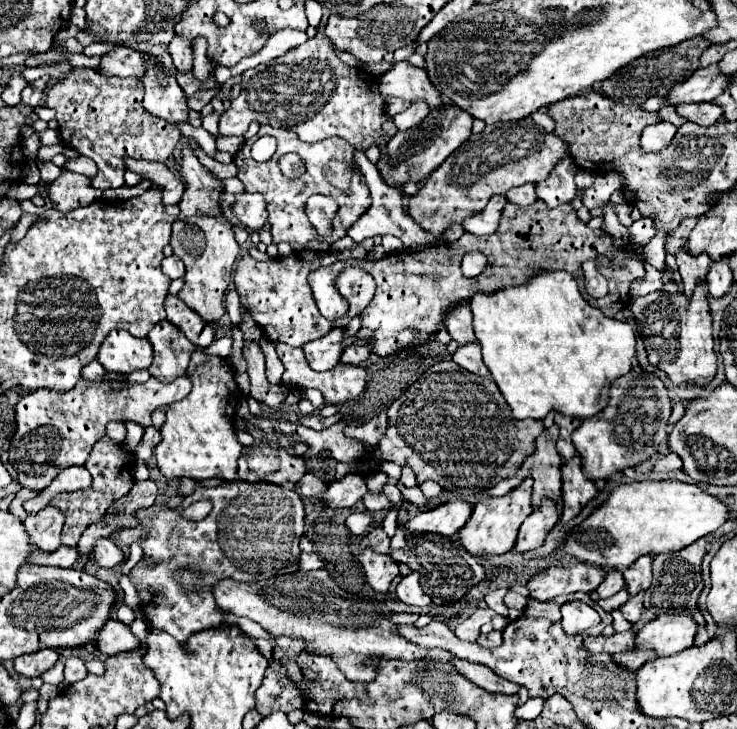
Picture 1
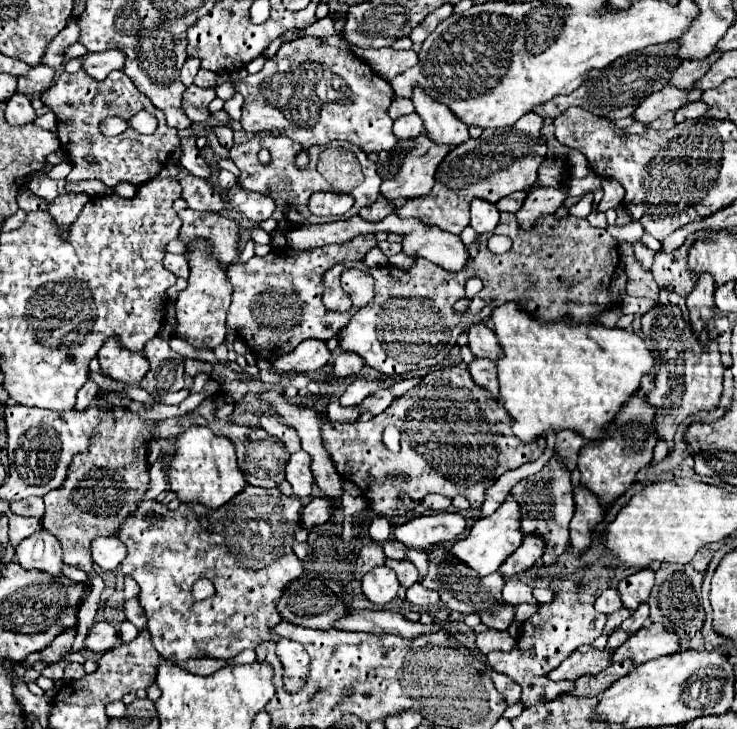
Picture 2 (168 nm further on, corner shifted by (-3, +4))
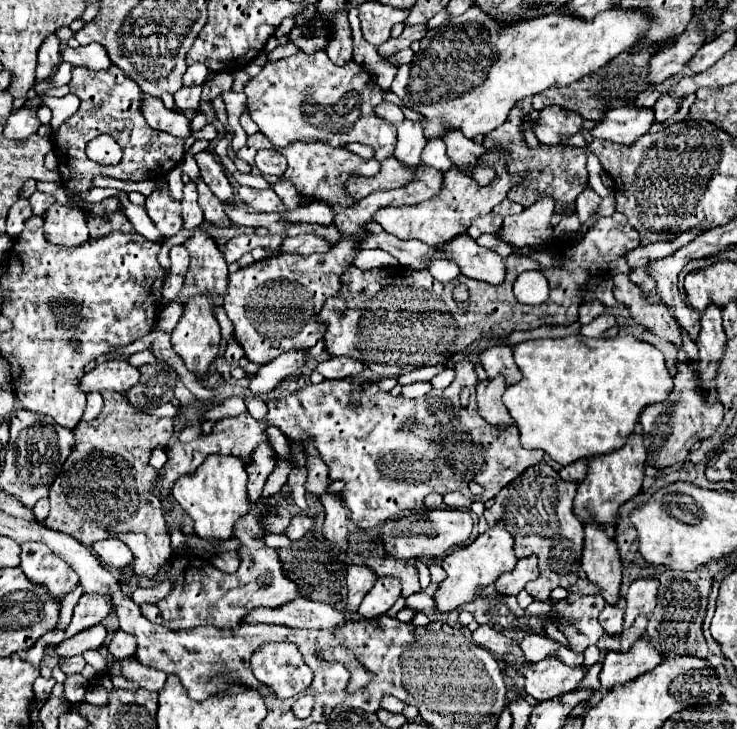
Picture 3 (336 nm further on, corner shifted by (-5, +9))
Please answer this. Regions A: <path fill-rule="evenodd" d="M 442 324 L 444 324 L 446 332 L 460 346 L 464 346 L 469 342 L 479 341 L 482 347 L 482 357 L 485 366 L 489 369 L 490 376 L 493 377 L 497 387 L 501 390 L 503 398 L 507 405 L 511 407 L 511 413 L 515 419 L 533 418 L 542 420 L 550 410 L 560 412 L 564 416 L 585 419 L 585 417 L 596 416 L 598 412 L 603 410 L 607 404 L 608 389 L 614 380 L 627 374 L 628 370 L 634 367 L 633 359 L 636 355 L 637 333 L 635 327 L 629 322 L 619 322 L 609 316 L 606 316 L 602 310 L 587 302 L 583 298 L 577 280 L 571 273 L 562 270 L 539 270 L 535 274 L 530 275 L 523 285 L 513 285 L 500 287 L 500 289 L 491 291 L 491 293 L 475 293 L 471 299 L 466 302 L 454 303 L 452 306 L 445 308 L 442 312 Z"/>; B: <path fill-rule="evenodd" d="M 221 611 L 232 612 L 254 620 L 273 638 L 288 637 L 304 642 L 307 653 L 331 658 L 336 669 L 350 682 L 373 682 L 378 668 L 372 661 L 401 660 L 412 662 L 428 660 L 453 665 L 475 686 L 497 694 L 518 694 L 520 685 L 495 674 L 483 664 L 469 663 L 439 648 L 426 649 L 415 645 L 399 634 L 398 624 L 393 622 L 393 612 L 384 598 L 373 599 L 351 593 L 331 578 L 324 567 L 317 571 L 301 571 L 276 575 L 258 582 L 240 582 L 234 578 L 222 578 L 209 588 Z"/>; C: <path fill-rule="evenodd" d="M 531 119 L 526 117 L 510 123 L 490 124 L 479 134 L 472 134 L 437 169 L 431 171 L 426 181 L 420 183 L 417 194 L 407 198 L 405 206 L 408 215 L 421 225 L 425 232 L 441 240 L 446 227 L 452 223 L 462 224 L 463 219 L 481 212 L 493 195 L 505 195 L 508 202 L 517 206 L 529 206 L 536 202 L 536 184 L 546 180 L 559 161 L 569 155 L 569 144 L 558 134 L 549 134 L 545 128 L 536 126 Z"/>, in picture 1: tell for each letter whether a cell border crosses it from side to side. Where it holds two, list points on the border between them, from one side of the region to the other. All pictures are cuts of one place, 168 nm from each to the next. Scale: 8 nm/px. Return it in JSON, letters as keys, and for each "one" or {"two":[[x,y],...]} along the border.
{"A":{"two":[[468,301],[471,312],[471,328],[476,340]]},"B":"one","C":{"two":[[535,185],[531,181],[526,181],[511,187],[503,194]]}}

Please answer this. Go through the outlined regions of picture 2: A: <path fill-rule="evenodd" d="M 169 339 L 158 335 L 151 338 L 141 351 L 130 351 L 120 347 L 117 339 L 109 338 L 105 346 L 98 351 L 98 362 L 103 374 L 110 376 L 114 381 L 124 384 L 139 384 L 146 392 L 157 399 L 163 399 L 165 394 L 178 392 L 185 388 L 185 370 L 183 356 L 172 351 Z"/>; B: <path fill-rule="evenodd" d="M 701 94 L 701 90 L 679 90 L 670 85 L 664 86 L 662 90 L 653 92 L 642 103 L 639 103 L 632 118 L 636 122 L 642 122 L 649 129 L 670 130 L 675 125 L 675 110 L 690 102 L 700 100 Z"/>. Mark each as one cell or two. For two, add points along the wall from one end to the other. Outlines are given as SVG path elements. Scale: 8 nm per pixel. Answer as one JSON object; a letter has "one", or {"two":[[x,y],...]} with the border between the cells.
{"A":{"two":[[141,350],[141,355],[149,366],[139,380],[139,383]]},"B":{"two":[[674,111],[665,111],[649,126]]}}

